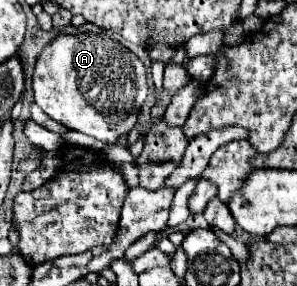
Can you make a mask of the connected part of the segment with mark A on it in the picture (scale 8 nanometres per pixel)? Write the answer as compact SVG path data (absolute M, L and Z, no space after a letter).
M102 33L60 35L38 55L32 79L34 101L50 119L70 131L112 145L120 135L132 131L148 97L146 67L142 61L122 43Z

